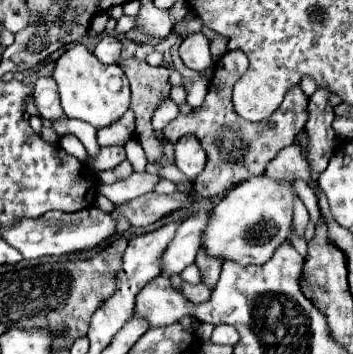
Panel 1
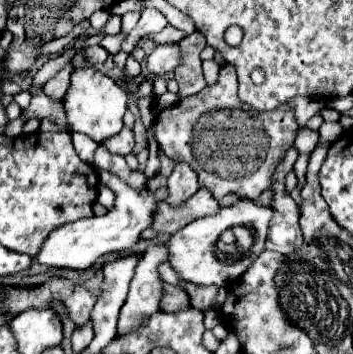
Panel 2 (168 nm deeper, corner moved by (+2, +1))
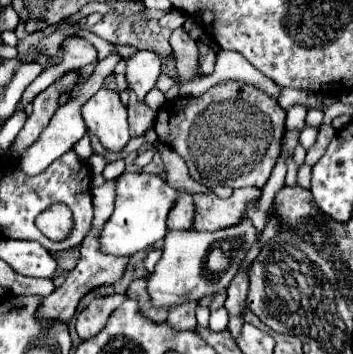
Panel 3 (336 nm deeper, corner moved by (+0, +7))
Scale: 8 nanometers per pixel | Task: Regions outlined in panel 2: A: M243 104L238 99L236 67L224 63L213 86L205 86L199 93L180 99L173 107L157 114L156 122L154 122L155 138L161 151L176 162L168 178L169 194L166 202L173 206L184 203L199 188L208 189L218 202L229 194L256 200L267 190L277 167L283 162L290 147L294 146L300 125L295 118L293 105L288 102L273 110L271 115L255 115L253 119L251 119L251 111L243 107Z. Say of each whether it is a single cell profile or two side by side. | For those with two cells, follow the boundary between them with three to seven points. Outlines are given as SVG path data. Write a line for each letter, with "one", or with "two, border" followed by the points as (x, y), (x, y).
A: two, border (176, 162), (184, 160), (190, 165), (197, 175), (197, 182), (200, 187)

